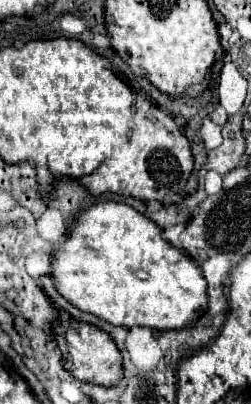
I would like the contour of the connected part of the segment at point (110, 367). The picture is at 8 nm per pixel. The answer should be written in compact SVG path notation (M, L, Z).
M58 316L52 326L52 336L62 352L64 368L72 372L74 378L92 384L104 384L104 386L112 386L122 378L122 354L116 348L114 340L104 330L86 322L76 322L76 320L66 322Z

